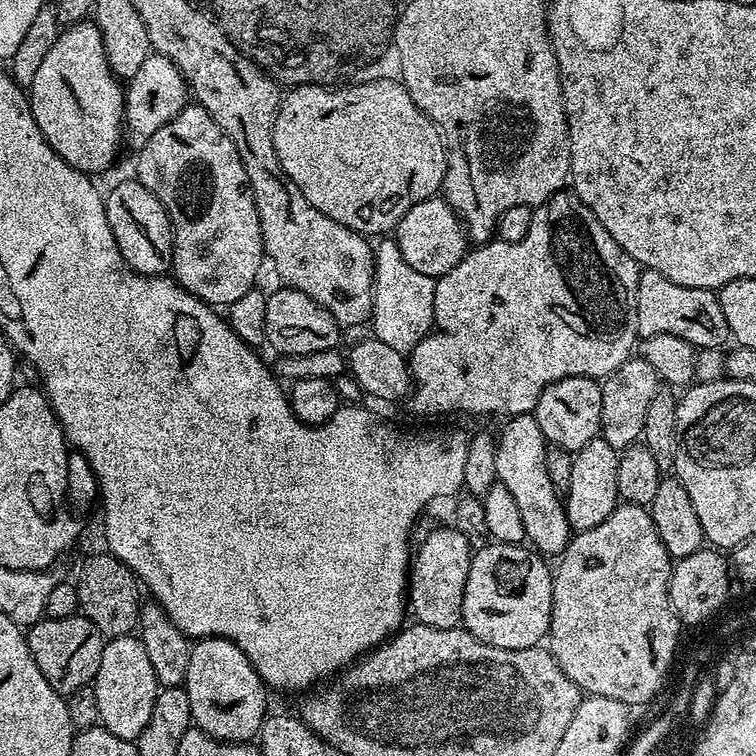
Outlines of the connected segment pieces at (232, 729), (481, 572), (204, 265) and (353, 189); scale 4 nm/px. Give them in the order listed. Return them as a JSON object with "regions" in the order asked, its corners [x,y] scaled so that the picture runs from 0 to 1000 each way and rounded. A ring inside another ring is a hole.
{"regions":[[[[272,841],[269,847],[258,848],[251,860],[251,881],[246,886],[241,909],[251,923],[255,959],[278,971],[278,976],[296,979],[300,984],[320,984],[337,980],[343,975],[349,948],[357,942],[354,937],[357,915],[349,898],[336,886],[331,870],[325,870],[325,865],[320,865],[320,860],[315,860],[310,849],[287,841]]],[[[647,717],[640,725],[626,729],[622,759],[616,765],[616,786],[611,791],[612,829],[648,854],[669,860],[710,856],[724,843],[730,816],[731,753],[716,731],[687,720]]],[[[245,140],[235,152],[225,156],[193,193],[180,202],[179,237],[214,267],[228,296],[226,364],[239,381],[282,405],[300,405],[315,399],[320,389],[340,380],[344,353],[351,353],[349,321],[341,278],[336,272],[333,253],[315,209],[310,188],[291,171],[288,161],[263,140]]],[[[528,104],[487,106],[483,111],[466,111],[462,116],[450,115],[455,114],[394,111],[382,115],[374,123],[370,144],[365,148],[362,198],[368,204],[368,214],[373,214],[376,231],[389,241],[389,246],[394,246],[394,251],[399,251],[399,262],[405,262],[405,267],[410,267],[410,272],[415,272],[415,278],[426,278],[426,283],[431,283],[431,288],[442,288],[442,294],[475,307],[483,313],[503,315],[522,303],[537,283],[537,278],[542,278],[542,272],[553,272],[553,267],[563,267],[586,250],[593,224],[593,198],[587,193],[587,183],[583,180],[581,169],[563,149],[553,146],[553,140],[542,130],[542,124]]]]}

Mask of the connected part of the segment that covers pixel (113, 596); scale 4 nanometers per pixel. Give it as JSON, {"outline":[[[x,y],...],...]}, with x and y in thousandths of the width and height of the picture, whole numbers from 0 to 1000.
{"outline":[[[147,733],[122,735],[106,751],[106,763],[98,767],[106,810],[139,844],[168,841],[181,835],[185,823],[188,774],[164,745]]]}

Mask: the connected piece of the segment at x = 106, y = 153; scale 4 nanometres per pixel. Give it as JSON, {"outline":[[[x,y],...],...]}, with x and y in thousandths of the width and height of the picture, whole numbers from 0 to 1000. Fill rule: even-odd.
{"outline":[[[120,25],[104,26],[81,41],[71,61],[66,61],[66,67],[61,70],[61,78],[50,91],[50,98],[45,98],[45,108],[34,119],[45,161],[50,161],[50,172],[56,172],[63,192],[89,217],[118,230],[140,226],[152,214],[153,205],[159,201],[159,190],[161,196],[161,187],[167,180],[164,123],[160,107],[143,86],[130,34]]]}

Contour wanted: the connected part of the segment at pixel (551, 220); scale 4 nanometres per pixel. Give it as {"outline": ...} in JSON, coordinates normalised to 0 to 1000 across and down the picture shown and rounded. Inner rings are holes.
{"outline":[[[755,251],[734,254],[722,267],[709,271],[701,304],[696,304],[696,315],[690,320],[669,320],[660,315],[652,315],[644,323],[636,323],[615,332],[611,347],[601,352],[587,365],[575,372],[574,384],[574,433],[569,440],[558,447],[545,460],[538,472],[540,491],[545,493],[546,515],[542,520],[545,540],[556,550],[577,550],[581,545],[608,545],[614,544],[619,550],[696,550],[709,544],[709,533],[722,516],[733,505],[755,497],[782,497],[784,500],[803,500],[817,484],[823,484],[837,470],[844,455],[841,442],[841,385],[844,384],[844,368],[848,362],[848,353],[841,348],[807,310],[802,310],[802,299],[786,288],[786,283],[770,269],[762,255]]]}

